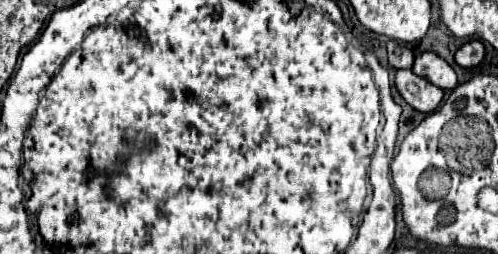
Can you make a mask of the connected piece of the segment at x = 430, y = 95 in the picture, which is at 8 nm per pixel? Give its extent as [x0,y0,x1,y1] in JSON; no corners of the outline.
[394,70,444,114]

